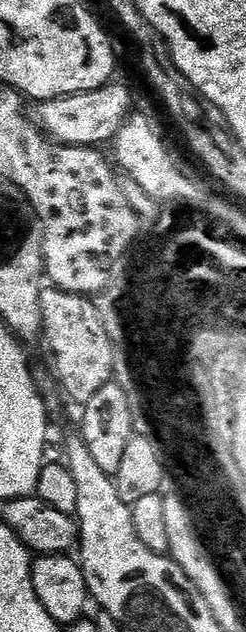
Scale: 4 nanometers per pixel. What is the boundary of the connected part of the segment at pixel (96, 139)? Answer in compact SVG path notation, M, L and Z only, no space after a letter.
M117 82L106 83L98 90L88 93L66 95L41 103L38 109L38 122L43 131L54 141L70 146L102 146L113 141L131 113L132 98L129 90Z

